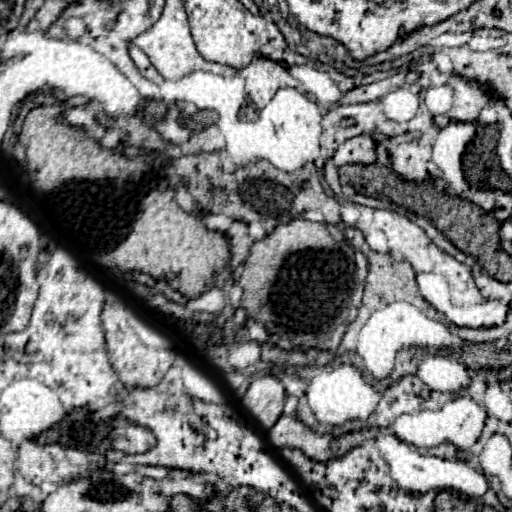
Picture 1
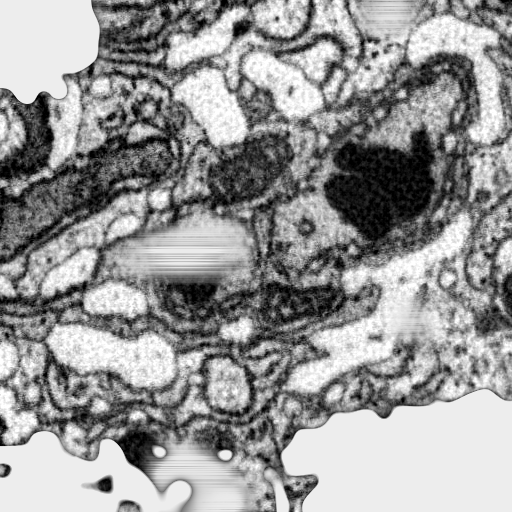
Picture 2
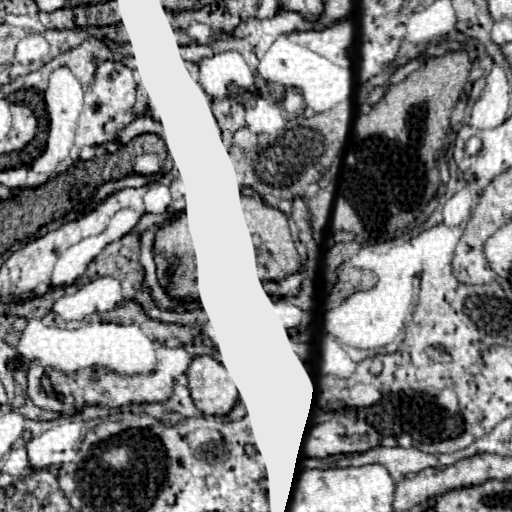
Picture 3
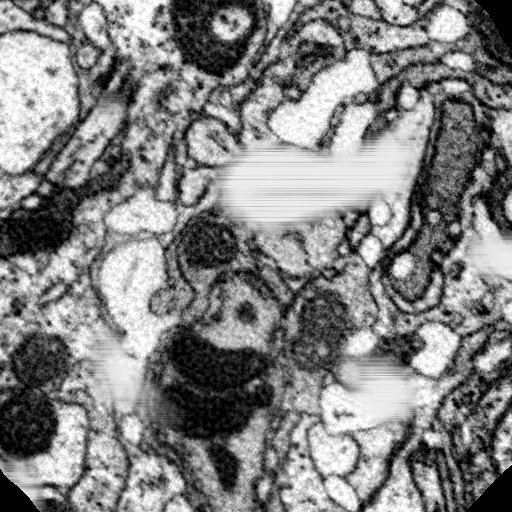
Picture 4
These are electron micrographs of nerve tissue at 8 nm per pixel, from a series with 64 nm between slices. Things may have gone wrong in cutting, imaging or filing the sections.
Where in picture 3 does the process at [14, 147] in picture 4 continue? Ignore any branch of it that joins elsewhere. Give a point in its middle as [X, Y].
[335, 511]

